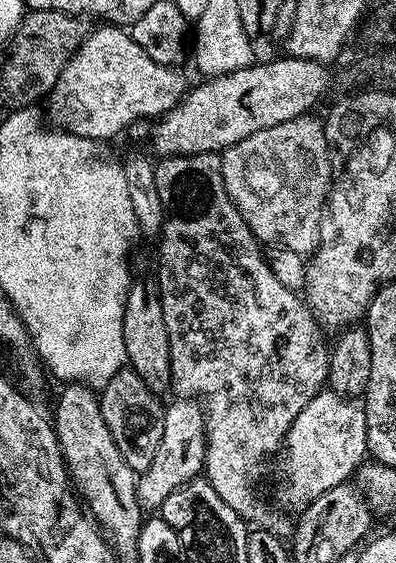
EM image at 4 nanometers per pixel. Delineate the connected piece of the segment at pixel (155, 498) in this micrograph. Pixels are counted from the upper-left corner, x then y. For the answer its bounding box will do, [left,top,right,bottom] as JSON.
[136,413,206,511]

